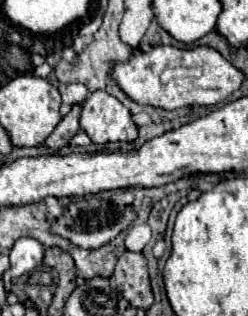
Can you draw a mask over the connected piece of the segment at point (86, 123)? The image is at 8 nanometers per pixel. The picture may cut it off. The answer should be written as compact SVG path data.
M100 90L86 98L80 114L80 130L86 132L94 144L134 142L138 138L138 126L130 110Z

